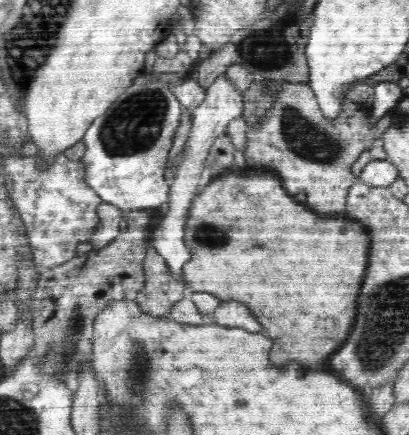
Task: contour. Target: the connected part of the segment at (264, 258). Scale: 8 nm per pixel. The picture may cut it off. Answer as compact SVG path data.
M239 171L223 174L223 177L215 178L213 183L208 183L203 193L191 202L184 235L191 259L182 267L181 278L186 284L187 292L205 291L212 293L222 302L245 303L259 319L259 323L265 323L263 327L275 341L273 349L281 347L281 351L285 351L287 343L289 353L271 355L271 363L283 367L283 363L289 363L295 353L297 361L301 361L303 365L309 355L311 369L317 369L325 359L329 359L329 355L335 353L335 349L343 345L345 337L353 327L357 313L357 295L367 269L369 233L363 231L363 223L359 225L345 217L323 219L315 215L313 211L293 201L287 191L283 191L281 181L282 179L275 175Z

